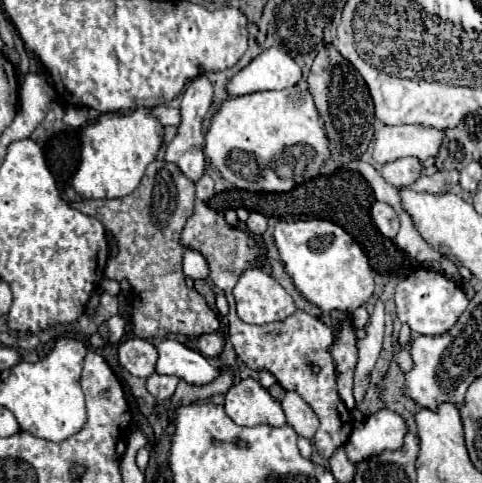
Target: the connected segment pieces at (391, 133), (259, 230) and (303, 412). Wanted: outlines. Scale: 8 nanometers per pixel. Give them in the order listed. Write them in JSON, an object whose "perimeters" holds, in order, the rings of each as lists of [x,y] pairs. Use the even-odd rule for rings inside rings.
{"perimeters":[[[[381,126],[375,134],[372,156],[379,164],[405,156],[415,156],[423,162],[439,152],[441,136],[443,132],[429,126]]],[[[251,212],[247,222],[245,222],[245,228],[247,228],[247,232],[259,236],[259,234],[263,234],[267,230],[267,218],[263,214],[259,214],[259,212]]],[[[287,392],[281,404],[287,416],[287,424],[297,432],[297,436],[311,440],[319,428],[319,418],[313,408],[295,392]]]]}

